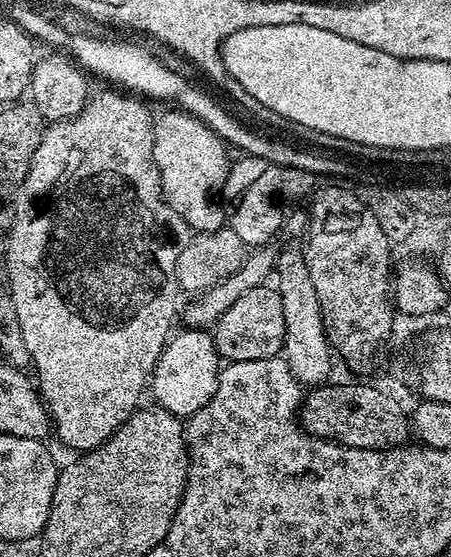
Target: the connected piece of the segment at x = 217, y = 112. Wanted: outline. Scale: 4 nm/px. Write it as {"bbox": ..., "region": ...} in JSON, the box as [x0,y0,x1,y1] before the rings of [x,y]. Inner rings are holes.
{"bbox":[68,34,236,145],"region":[[[83,34],[76,36],[76,40],[68,40],[68,53],[71,59],[80,65],[81,69],[87,70],[93,77],[101,76],[104,80],[109,80],[109,85],[119,86],[129,93],[141,98],[152,100],[165,100],[168,106],[175,106],[198,118],[214,134],[224,141],[225,145],[236,140],[236,119],[235,115],[227,112],[220,104],[215,104],[206,93],[200,88],[195,88],[187,75],[183,77],[174,76],[172,72],[161,68],[151,57],[145,56],[139,49],[131,48],[132,40],[103,40],[98,34]]]}

